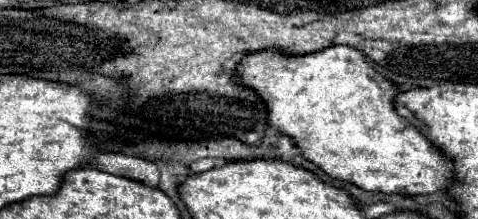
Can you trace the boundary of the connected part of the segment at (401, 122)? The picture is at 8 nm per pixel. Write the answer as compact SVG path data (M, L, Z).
M333 45L307 55L283 55L277 49L249 53L237 67L235 83L257 93L265 101L269 125L279 133L293 137L301 155L331 179L353 183L365 191L399 195L429 195L445 191L445 187L453 183L453 165L415 127L411 127L407 119L397 115L393 105L397 87L381 77L357 49Z

